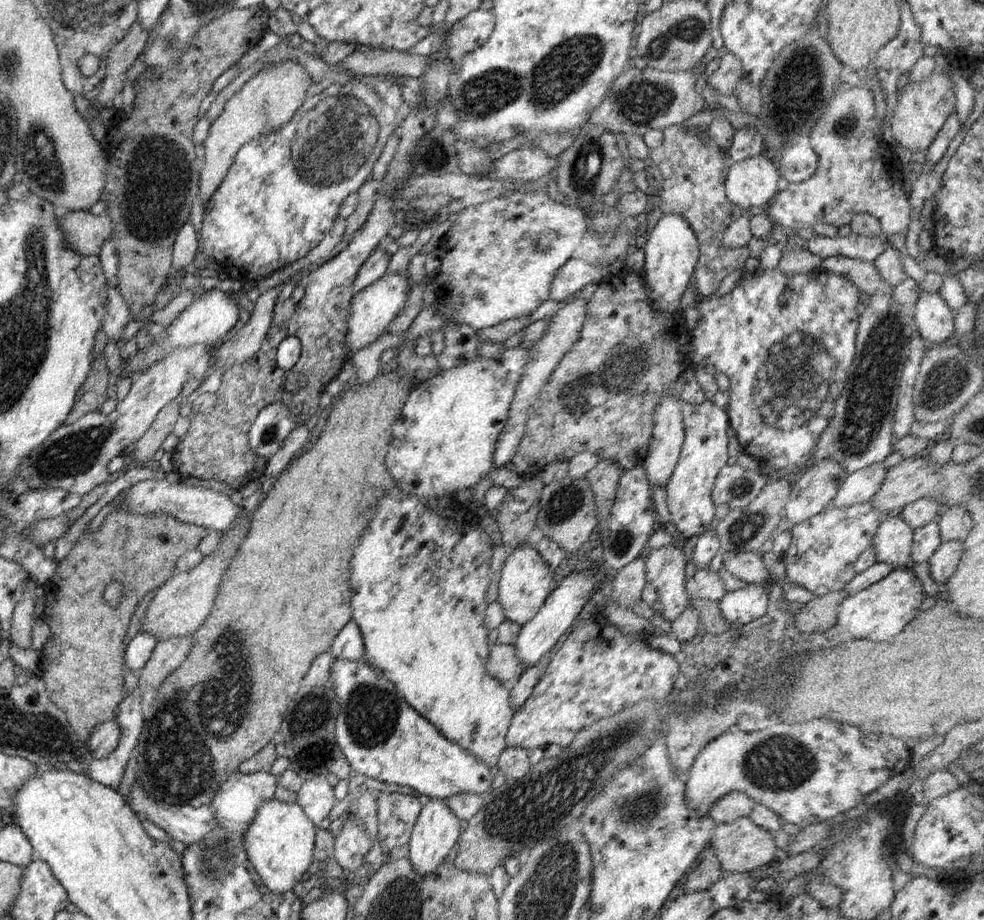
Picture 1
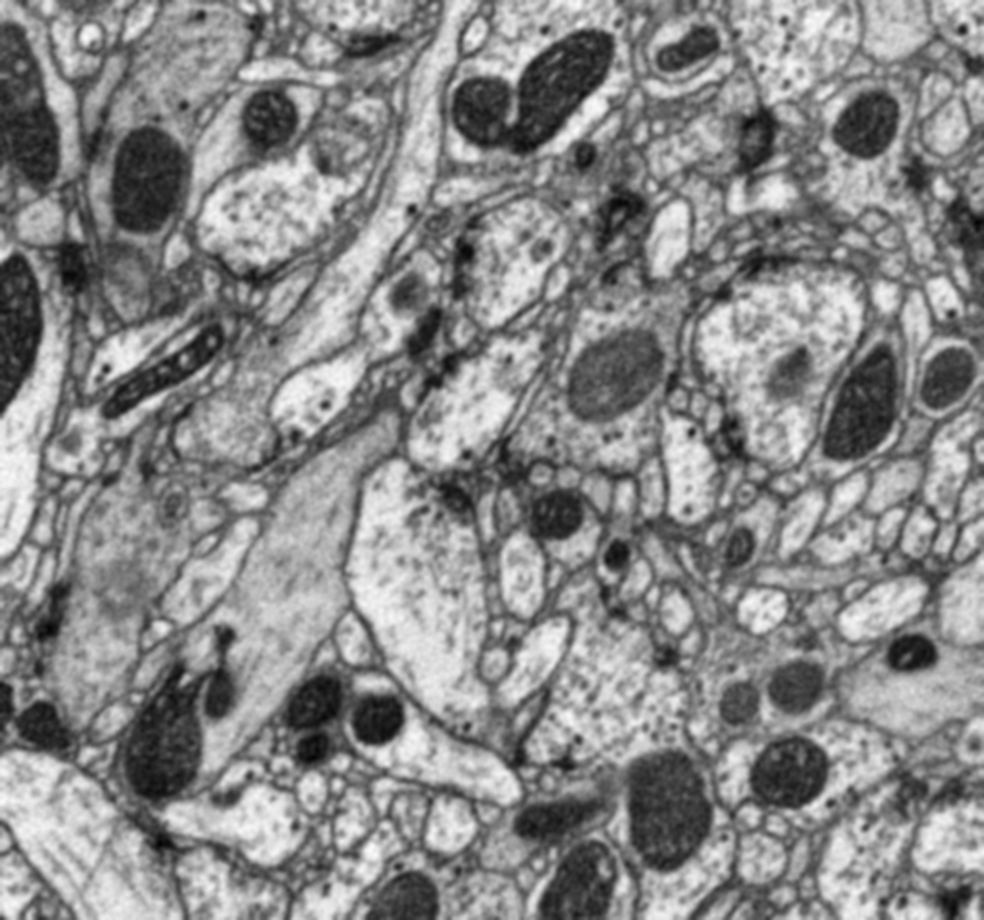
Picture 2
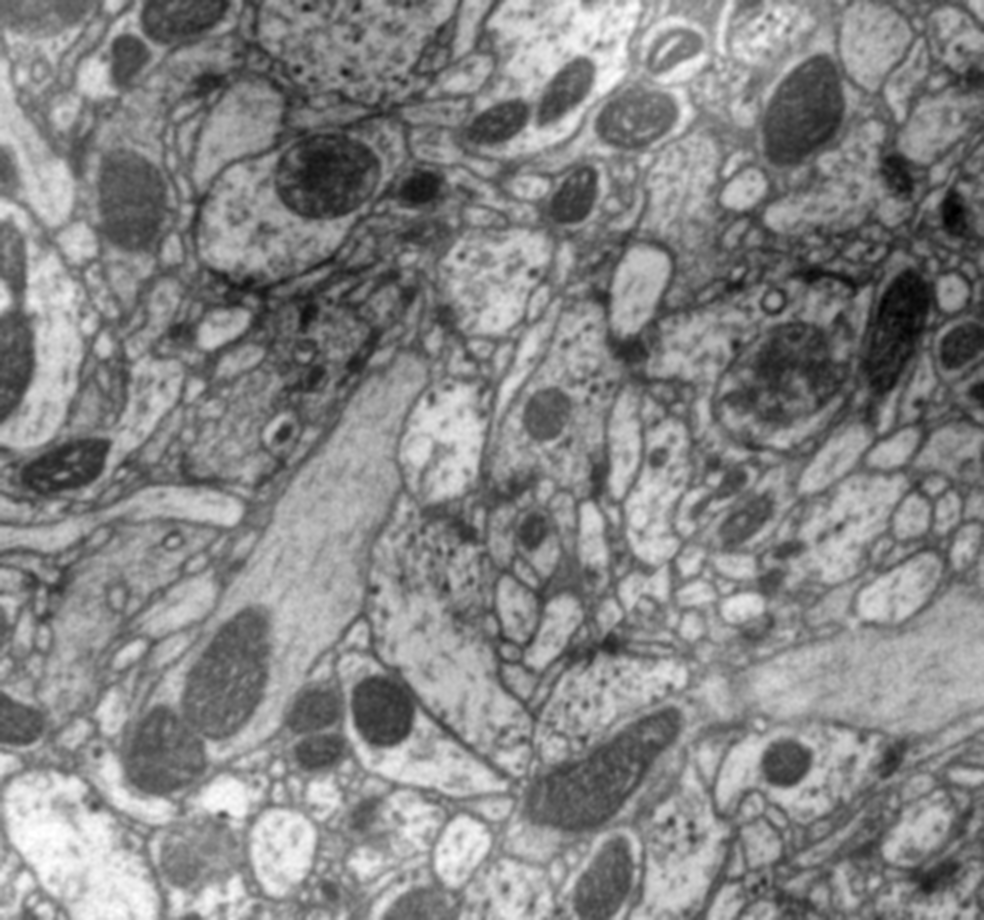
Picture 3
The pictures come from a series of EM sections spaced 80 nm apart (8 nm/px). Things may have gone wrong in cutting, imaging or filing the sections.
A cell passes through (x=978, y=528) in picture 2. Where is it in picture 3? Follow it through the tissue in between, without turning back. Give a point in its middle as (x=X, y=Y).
(x=963, y=553)

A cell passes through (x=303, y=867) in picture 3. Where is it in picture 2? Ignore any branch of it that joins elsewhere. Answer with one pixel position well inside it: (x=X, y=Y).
(x=265, y=825)

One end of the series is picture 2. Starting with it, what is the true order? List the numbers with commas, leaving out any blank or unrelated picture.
2, 1, 3

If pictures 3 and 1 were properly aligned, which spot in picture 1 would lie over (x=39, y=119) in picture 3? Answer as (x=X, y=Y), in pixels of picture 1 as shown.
(x=82, y=116)

